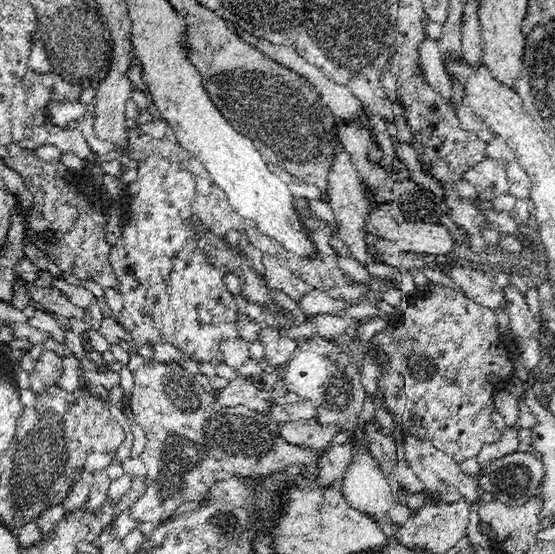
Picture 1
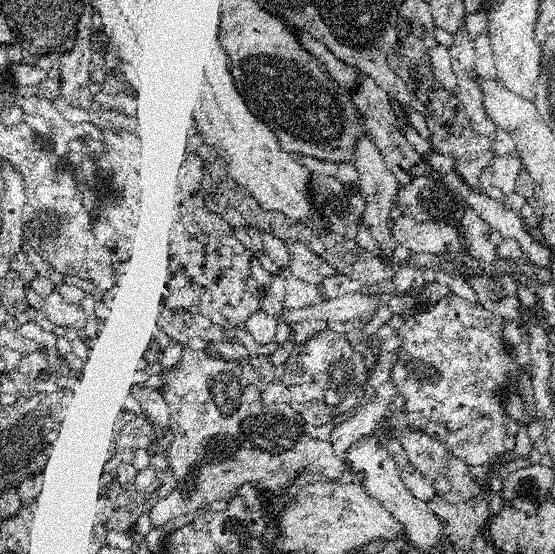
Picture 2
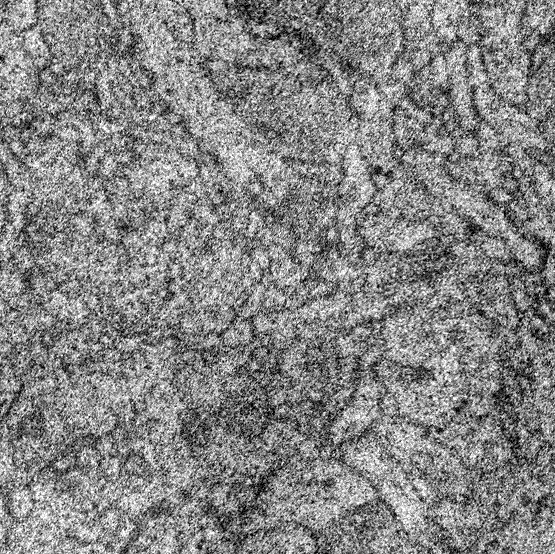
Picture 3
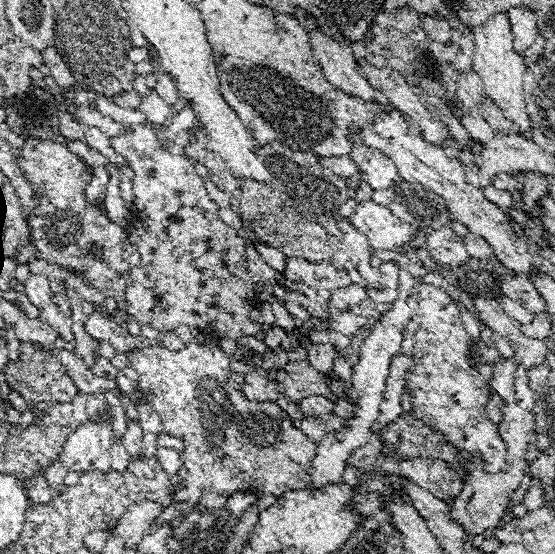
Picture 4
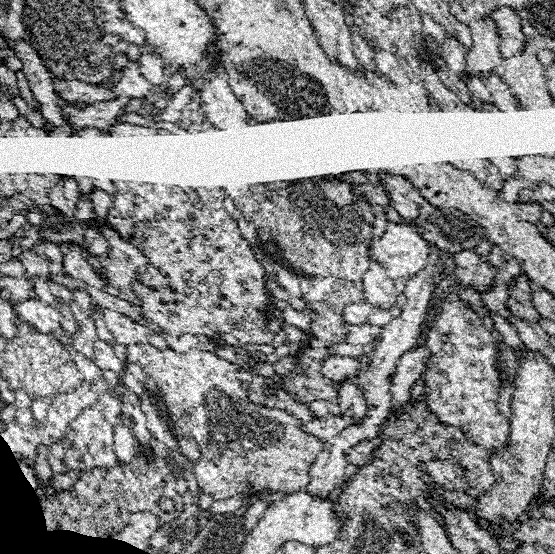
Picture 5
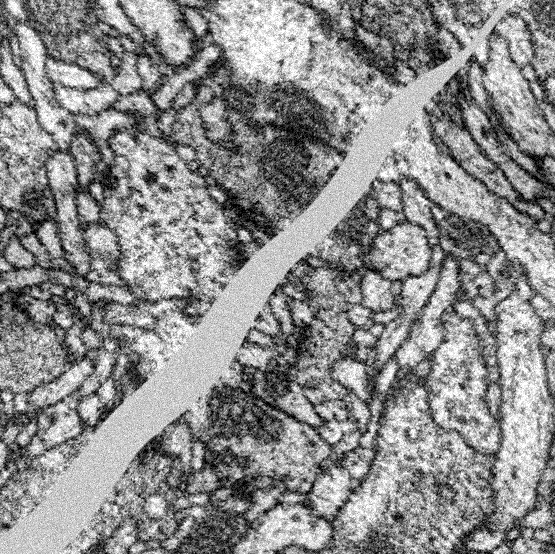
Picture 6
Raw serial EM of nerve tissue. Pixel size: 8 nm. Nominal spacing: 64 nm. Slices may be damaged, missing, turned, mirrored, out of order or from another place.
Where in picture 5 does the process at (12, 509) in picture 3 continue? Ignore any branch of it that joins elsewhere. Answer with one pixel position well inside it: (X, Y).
(43, 470)

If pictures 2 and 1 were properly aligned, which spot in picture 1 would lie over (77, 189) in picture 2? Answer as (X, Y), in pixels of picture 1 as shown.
(101, 214)

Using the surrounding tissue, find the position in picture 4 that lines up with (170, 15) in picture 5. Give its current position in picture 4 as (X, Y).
(166, 18)

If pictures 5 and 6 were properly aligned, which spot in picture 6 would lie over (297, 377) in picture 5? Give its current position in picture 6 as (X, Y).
(301, 374)

